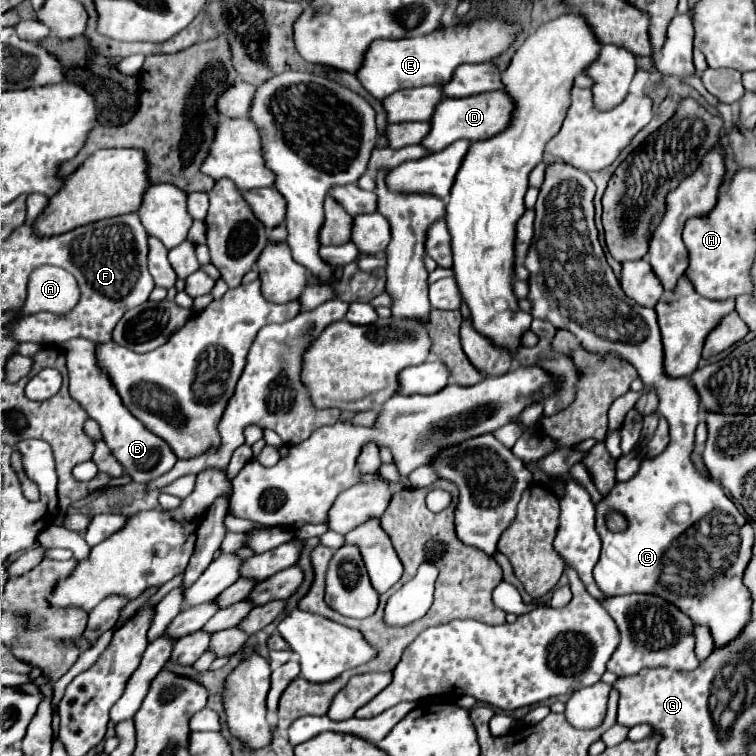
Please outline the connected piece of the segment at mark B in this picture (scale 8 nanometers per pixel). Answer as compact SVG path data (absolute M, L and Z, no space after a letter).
M69 339L61 347L65 349L67 357L69 391L73 399L79 401L79 405L87 411L87 415L99 423L103 441L109 445L109 449L113 451L115 459L123 465L127 475L135 483L149 483L159 475L163 475L165 471L169 471L177 461L175 453L161 437L157 437L145 425L141 425L121 403L107 375L101 373L95 365L95 343L89 339Z

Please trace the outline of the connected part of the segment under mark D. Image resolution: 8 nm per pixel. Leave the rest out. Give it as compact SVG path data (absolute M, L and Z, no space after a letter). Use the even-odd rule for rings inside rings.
M503 91L479 93L461 99L443 99L441 103L437 103L437 111L433 111L433 119L429 119L431 129L429 135L425 135L425 139L421 141L421 145L429 147L429 151L441 151L459 139L469 139L469 141L489 139L507 127L511 119L511 111L513 111L513 101Z

